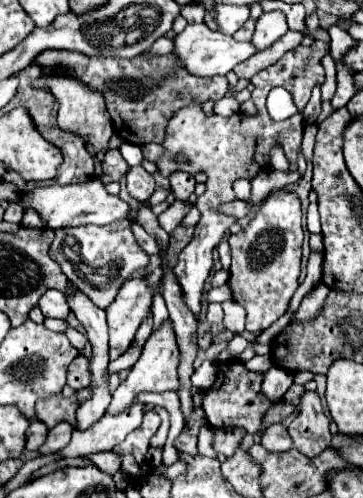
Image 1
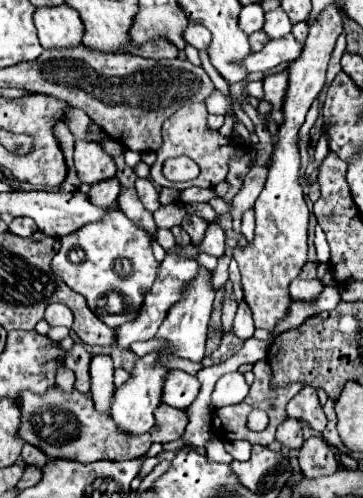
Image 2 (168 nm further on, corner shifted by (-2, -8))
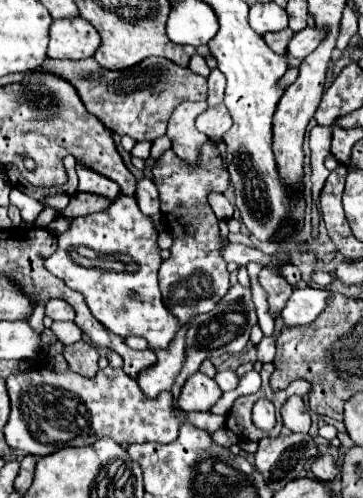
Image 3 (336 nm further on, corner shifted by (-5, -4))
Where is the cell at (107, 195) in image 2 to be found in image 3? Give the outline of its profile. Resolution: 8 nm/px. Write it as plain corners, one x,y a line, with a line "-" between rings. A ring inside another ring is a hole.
76,192
70,198
70,204
62,210
62,216
66,216
68,220
74,220
78,216
88,216
94,212
102,212
110,206
110,200
102,200
100,196
90,196
84,192

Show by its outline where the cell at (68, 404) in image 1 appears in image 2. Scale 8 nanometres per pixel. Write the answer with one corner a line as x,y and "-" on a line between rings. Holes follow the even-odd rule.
53,388
45,394
23,394
21,404
21,420
23,428
19,436
23,436
25,442
37,446
43,450
49,458
69,458
79,462
95,462
95,460
131,460
149,450
153,442
173,442
179,440
187,418
183,410
171,408
169,404
159,404
155,410
155,428
145,436
127,436
115,428
109,412
101,414
95,412
95,406
91,402
91,394
81,394
77,390
65,392
61,388

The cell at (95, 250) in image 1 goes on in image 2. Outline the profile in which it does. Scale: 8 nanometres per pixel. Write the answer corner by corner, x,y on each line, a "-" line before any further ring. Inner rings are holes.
109,208
107,220
99,224
87,224
71,236
63,236
61,248
55,254
51,268
71,290
85,296
91,312
95,312
101,322
105,322
109,328
115,328
125,320
135,318
135,312
139,310
147,288
151,288
157,278
159,262
151,252
151,234
135,226
123,212
-
109,292
119,292
123,300
129,302
129,306
125,306
125,312
109,314
105,310

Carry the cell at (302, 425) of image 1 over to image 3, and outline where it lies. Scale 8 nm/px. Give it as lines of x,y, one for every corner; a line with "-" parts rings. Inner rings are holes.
320,454
312,464
312,472
320,482
332,482
338,474
338,468
330,454

